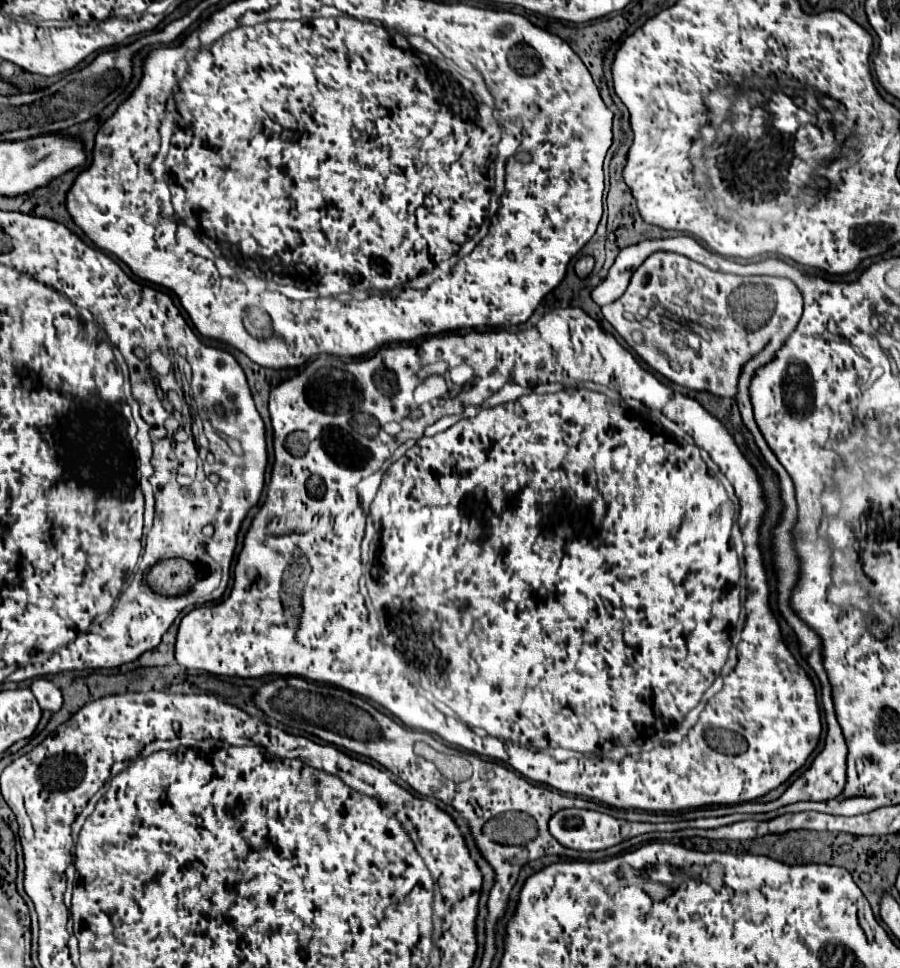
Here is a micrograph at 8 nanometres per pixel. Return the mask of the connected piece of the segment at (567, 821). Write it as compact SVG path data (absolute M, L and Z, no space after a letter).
M577 808L559 810L549 820L549 832L551 832L551 836L557 842L561 842L567 848L583 850L583 852L605 850L605 848L611 848L611 846L623 842L623 840L629 840L629 838L639 836L639 834L645 834L645 832L671 832L671 830L683 830L683 828L689 828L687 820L683 820L683 822L667 822L667 824L645 824L645 822L617 820L617 818L613 818L609 814L603 814L603 812L577 810Z

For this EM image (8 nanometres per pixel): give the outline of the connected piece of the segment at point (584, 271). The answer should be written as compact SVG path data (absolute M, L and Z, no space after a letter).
M581 256L577 262L575 262L575 272L577 272L577 276L579 278L585 278L585 276L589 276L591 274L591 270L593 270L593 258L591 256Z

